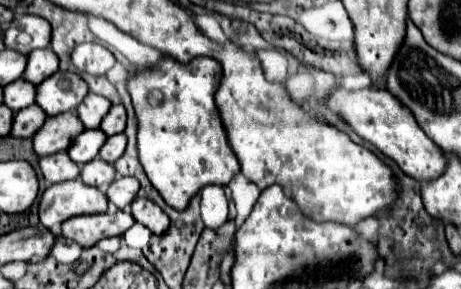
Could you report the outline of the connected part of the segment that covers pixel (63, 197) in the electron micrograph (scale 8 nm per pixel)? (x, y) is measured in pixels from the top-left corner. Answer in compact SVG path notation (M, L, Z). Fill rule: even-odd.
M76 178L46 188L40 198L38 216L44 228L52 228L72 216L100 214L106 212L106 208L108 208L106 194Z

